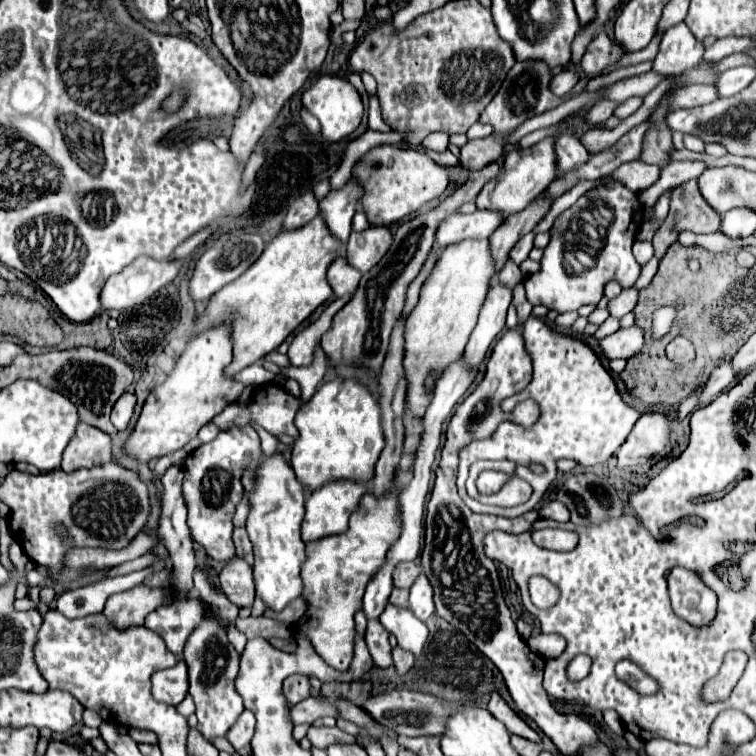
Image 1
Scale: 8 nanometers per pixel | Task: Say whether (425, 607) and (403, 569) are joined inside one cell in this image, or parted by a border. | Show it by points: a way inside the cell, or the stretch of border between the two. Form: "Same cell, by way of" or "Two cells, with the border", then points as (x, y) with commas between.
Two cells, with the border (409, 589), (413, 586), (413, 583), (417, 581), (417, 579), (420, 577), (420, 574), (423, 573)

